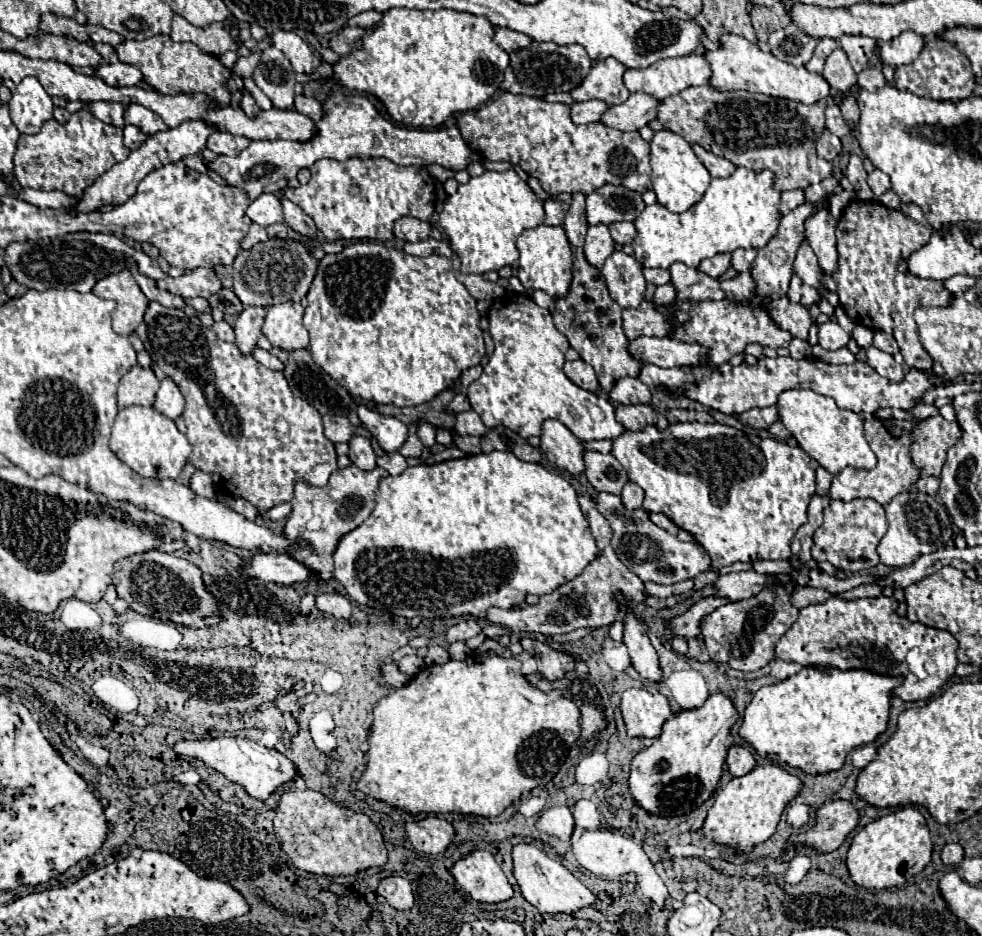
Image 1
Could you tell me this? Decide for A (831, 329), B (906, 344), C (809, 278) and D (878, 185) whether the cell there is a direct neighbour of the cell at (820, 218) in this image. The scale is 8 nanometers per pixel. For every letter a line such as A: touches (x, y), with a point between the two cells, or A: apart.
A: apart
B: touches (836, 249)
C: touches (813, 253)
D: apart

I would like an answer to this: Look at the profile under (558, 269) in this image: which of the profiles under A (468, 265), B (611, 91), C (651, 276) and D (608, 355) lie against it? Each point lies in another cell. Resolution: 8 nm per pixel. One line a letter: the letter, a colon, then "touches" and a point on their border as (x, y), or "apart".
A: touches (517, 238)
B: apart
C: apart
D: touches (572, 262)

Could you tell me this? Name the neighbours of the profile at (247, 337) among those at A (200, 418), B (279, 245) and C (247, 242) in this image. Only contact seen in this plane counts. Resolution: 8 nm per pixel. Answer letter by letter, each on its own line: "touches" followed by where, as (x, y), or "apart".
A: touches (240, 351)
B: touches (256, 305)
C: apart

